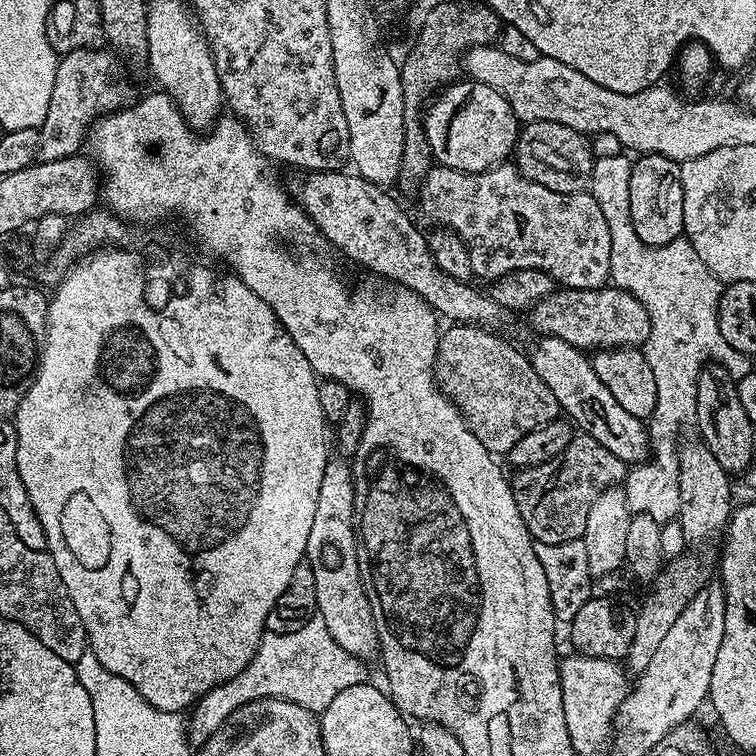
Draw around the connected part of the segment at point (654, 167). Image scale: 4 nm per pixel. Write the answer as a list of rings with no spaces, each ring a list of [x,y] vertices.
[[[645,153],[630,169],[629,192],[631,218],[642,242],[656,247],[679,239],[684,232],[685,200],[679,161],[664,155]]]

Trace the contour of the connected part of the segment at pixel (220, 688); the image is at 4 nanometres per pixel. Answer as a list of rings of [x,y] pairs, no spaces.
[[[319,616],[289,635],[265,631],[254,658],[247,666],[234,678],[211,688],[193,705],[192,716],[189,715],[186,724],[188,745],[194,750],[201,748],[234,710],[262,697],[282,697],[317,714],[324,712],[335,695],[365,681],[364,668],[363,661],[338,646],[326,628],[325,620]]]

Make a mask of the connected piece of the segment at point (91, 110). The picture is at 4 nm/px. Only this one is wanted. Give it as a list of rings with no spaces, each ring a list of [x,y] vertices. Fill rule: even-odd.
[[[87,48],[63,53],[54,74],[54,94],[50,94],[50,107],[46,122],[40,127],[40,160],[57,160],[75,156],[85,147],[90,129],[101,116],[117,111],[129,103],[132,88],[116,77],[117,57],[104,48]]]

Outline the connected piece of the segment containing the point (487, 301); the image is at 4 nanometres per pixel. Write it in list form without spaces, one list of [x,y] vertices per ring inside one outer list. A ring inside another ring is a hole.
[[[348,170],[309,172],[294,191],[294,199],[320,231],[344,256],[369,268],[376,278],[401,284],[418,294],[432,311],[448,322],[496,326],[510,319],[508,309],[498,306],[487,291],[471,288],[471,283],[450,278],[434,262],[428,236],[416,229],[416,224],[404,213],[404,208],[385,190],[369,180],[363,180]]]

